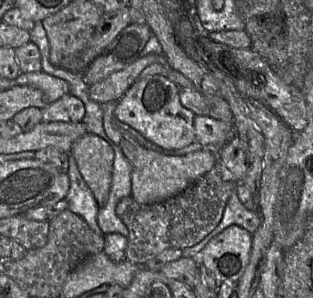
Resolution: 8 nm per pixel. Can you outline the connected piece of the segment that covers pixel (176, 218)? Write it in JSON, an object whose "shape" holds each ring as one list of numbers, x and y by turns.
{"shape":[[220,162,205,175,197,179,186,189,164,201,142,205,137,203,132,196,122,198,116,206,117,216,128,228,128,239,125,259,136,265,144,265,153,257,167,249,181,249,192,247,207,237,222,220,226,204,230,196,236,192,237,183,230,177,227,170]]}

